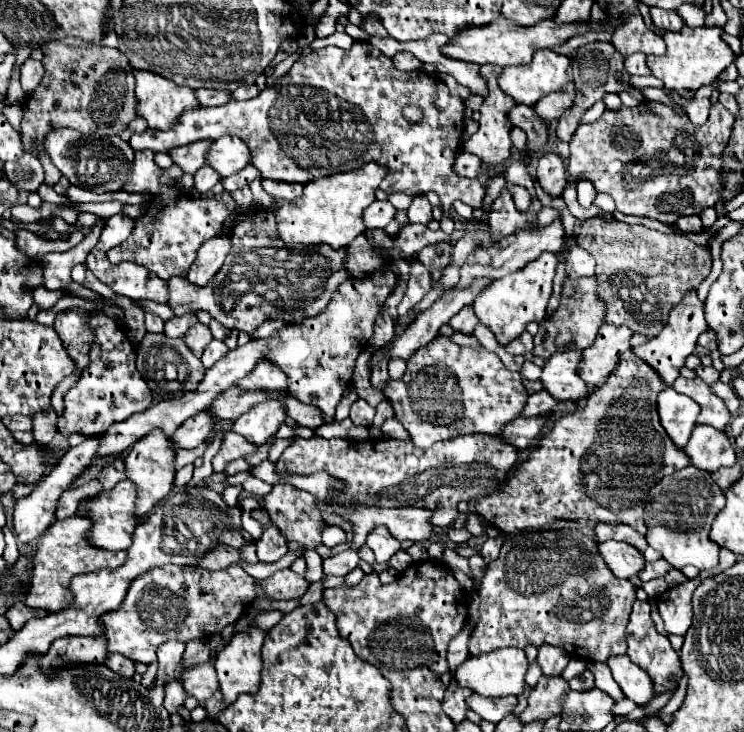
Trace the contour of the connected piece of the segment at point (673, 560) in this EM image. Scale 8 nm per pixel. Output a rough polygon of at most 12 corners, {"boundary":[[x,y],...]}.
{"boundary":[[689,465],[649,493],[645,517],[665,513],[647,543],[675,569],[713,569],[709,539],[725,507],[709,471]]}

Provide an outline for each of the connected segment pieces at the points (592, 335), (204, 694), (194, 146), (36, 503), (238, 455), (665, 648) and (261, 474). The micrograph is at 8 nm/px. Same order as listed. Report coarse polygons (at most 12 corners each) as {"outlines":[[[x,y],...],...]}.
{"outlines":[[[597,277],[563,283],[541,321],[537,357],[587,349],[605,323]],[[213,663],[195,665],[183,687],[201,705],[219,689]],[[211,139],[173,149],[169,155],[185,173],[205,165]],[[103,435],[71,447],[13,513],[31,543],[55,521],[57,499],[95,459]],[[227,431],[213,469],[225,467],[257,453],[257,445],[241,435]],[[635,601],[627,657],[657,693],[683,675],[679,655],[659,635],[649,601]],[[263,461],[251,469],[251,475],[275,485],[279,473],[275,463]]]}

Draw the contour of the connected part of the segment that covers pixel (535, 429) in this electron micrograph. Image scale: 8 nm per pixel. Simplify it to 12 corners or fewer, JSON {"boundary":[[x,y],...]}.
{"boundary":[[549,415],[519,417],[501,437],[525,449],[539,437]]}

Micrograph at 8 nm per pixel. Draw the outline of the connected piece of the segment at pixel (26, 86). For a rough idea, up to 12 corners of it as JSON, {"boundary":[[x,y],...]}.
{"boundary":[[29,57],[21,67],[21,87],[31,93],[43,77],[41,61]]}

